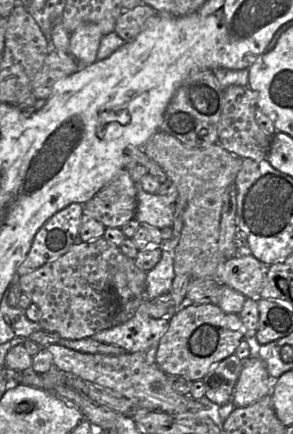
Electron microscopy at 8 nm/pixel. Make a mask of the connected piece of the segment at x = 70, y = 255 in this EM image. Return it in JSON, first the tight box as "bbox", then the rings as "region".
{"bbox":[17,237,147,340],"region":[[[104,237],[74,243],[58,259],[18,276],[17,283],[40,309],[42,329],[69,340],[92,335],[129,320],[145,300],[147,272],[139,269],[135,259],[125,256],[119,246]]]}

